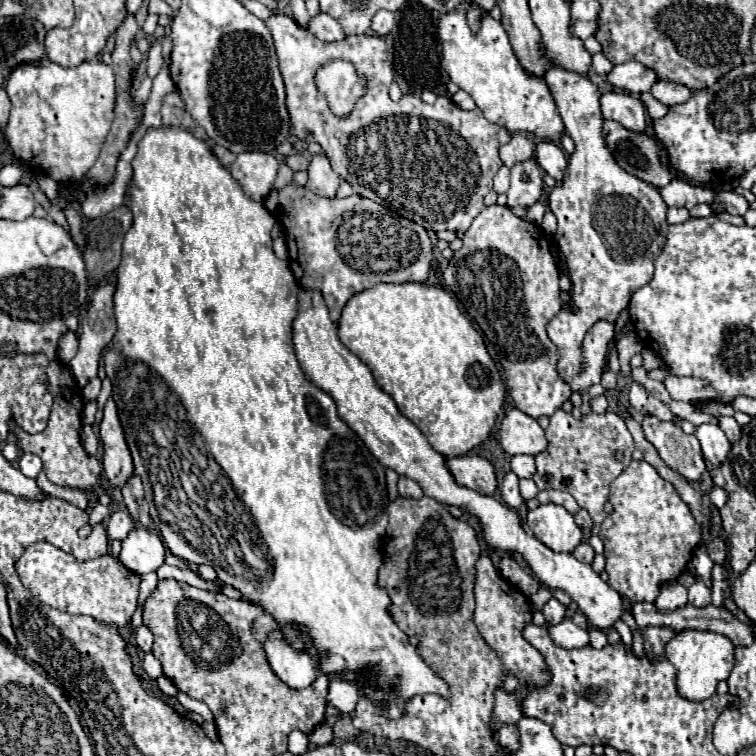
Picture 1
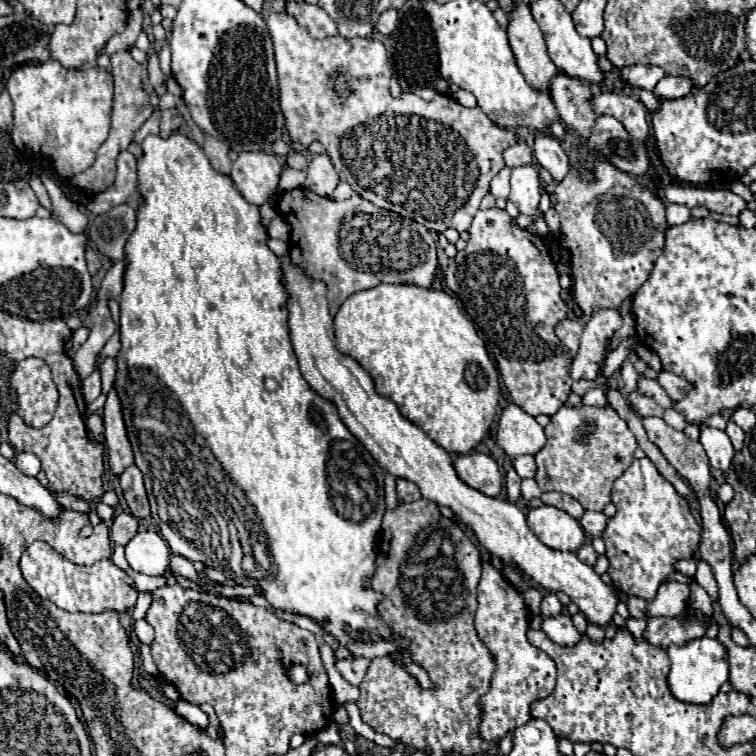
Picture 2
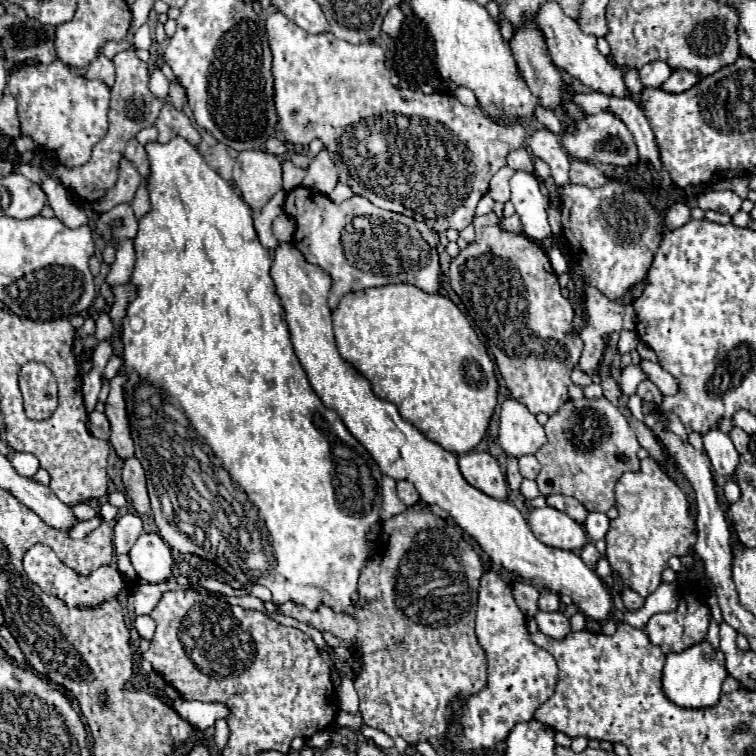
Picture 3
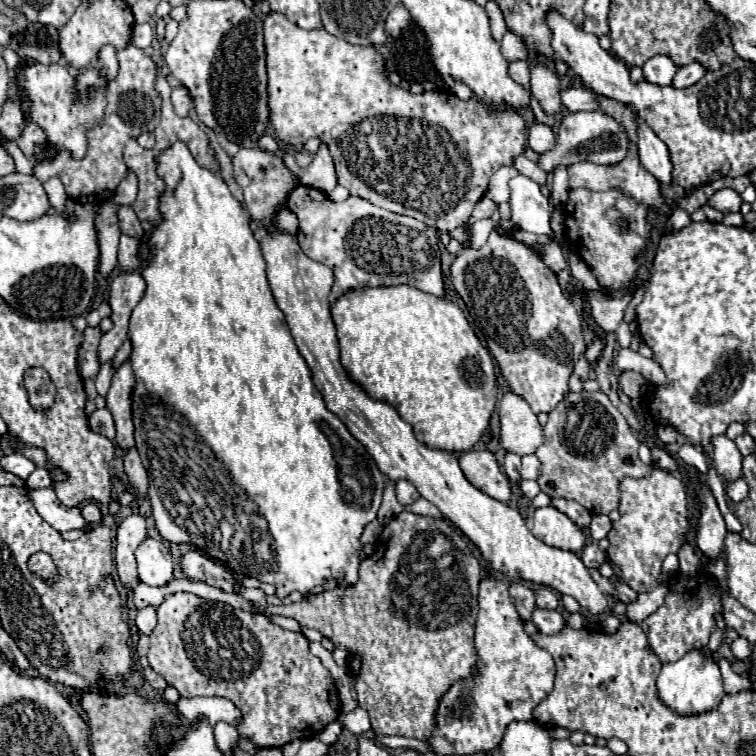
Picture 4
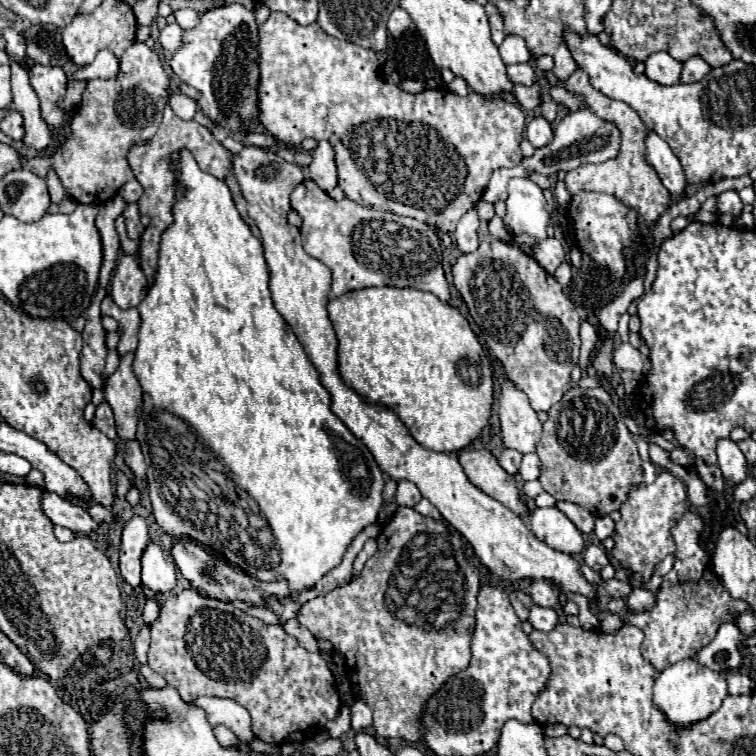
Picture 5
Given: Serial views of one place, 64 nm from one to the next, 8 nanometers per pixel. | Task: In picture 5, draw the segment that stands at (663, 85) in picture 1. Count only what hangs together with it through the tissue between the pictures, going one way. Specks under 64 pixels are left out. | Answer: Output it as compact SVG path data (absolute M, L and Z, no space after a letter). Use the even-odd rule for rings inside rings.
M694 56L692 60L686 60L684 62L684 72L682 72L682 82L684 84L690 84L690 82L698 82L702 80L712 68L700 58L700 56Z

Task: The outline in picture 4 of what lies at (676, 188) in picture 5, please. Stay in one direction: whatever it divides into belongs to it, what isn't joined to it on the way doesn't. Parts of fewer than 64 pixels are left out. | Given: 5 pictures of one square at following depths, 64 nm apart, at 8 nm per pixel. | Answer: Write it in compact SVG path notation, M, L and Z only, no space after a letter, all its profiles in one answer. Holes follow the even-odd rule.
M638 118L638 152L640 162L648 172L652 172L664 186L672 184L672 160L668 154L668 146L644 124L644 120Z

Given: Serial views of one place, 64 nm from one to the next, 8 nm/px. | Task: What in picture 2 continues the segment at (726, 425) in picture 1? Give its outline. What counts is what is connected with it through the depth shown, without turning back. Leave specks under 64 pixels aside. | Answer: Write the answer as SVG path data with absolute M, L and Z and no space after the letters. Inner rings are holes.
M730 420L730 422L728 422L728 428L726 428L726 434L730 436L734 448L736 448L736 450L742 450L742 446L744 446L744 430Z

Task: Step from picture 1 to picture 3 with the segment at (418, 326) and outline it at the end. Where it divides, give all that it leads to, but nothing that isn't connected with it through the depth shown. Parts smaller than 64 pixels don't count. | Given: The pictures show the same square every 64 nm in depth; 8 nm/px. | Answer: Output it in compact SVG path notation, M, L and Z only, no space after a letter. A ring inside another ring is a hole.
M388 284L350 292L332 312L332 320L342 358L370 382L378 398L392 402L400 416L414 424L428 440L454 454L466 454L482 440L498 396L494 364L482 340L450 298L426 294L412 284Z

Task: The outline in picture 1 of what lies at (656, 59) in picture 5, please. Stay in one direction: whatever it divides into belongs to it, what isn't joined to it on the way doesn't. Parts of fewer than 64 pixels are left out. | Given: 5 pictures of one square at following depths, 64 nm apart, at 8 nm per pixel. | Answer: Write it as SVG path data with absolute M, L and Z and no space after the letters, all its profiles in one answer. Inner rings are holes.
M624 62L612 68L612 72L608 74L608 82L614 84L616 88L628 90L630 94L642 94L648 92L652 88L652 84L658 80L656 72L646 68L640 62Z

